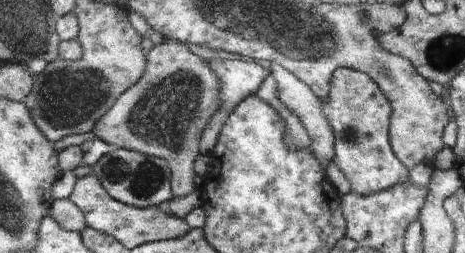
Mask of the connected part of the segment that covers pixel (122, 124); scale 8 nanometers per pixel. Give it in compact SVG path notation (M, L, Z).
M170 41L158 43L147 53L144 74L118 98L113 108L97 122L93 136L114 147L166 159L171 170L171 193L174 198L186 196L196 190L193 162L199 154L199 142L206 123L221 107L219 82L207 65L208 60L192 53L184 43Z

